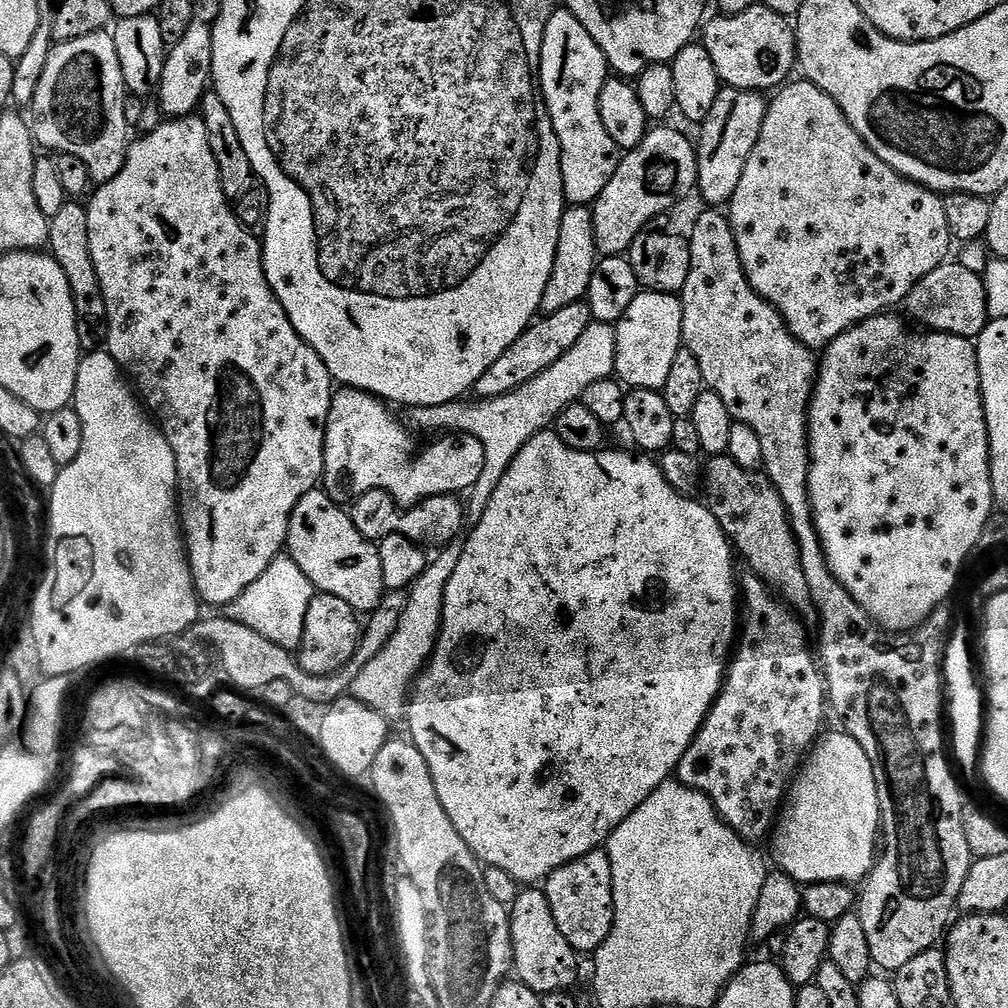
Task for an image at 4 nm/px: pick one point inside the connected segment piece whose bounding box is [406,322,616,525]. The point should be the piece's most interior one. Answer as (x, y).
(504, 424)

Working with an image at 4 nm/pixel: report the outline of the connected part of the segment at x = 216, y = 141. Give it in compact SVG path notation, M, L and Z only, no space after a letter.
M215 94L205 95L199 106L198 115L206 126L210 150L214 150L214 162L218 162L218 174L224 197L232 205L233 212L244 228L259 229L268 218L268 192L264 188L264 183L256 177L250 158L246 158L246 150L242 150L242 138L238 138L238 130L234 130L234 122L230 118L230 110L226 110L226 102L222 102L222 98Z

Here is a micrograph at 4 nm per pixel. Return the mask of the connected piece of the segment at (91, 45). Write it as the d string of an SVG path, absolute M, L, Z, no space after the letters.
M105 30L102 32L95 32L94 34L86 34L86 38L74 38L65 44L56 44L53 47L52 53L48 56L46 62L46 70L42 70L42 82L38 82L38 90L34 94L30 105L30 111L36 117L31 117L30 123L32 125L32 134L36 138L37 145L41 149L49 148L49 153L59 154L65 152L66 154L74 154L74 158L82 158L82 162L86 162L86 170L90 170L93 181L97 185L110 182L110 178L114 178L114 174L118 174L118 170L122 170L124 159L128 153L128 145L130 143L130 125L126 122L126 114L124 113L124 101L126 99L126 89L124 86L124 79L122 78L122 66L118 62L118 50L114 46L114 38L112 32Z

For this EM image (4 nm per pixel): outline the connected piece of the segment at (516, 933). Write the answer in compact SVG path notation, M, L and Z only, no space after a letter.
M532 886L521 891L520 897L510 906L510 938L512 939L512 963L519 983L525 984L537 994L567 992L575 989L580 976L578 954L562 938L554 914L550 914L550 902L539 887Z

